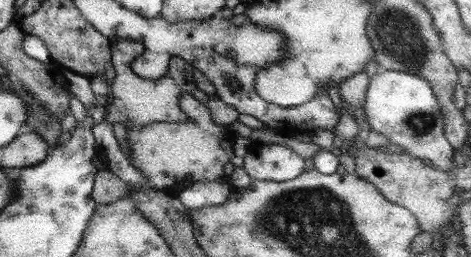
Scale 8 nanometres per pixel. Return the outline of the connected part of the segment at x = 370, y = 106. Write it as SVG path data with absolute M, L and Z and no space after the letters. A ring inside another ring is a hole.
M379 69L368 80L364 116L370 122L371 131L381 132L394 145L403 148L404 153L421 161L429 159L434 168L450 172L455 147L444 137L444 117L436 94L428 80L416 74Z

